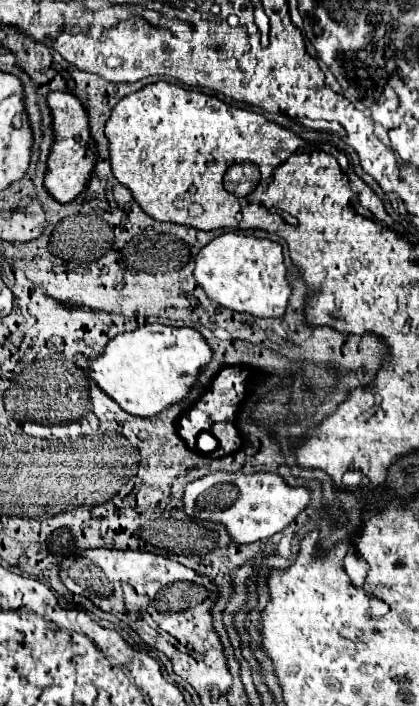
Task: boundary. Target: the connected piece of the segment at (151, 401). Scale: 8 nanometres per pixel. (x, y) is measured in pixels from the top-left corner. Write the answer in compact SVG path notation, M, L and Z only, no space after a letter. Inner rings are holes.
M146 324L112 338L104 354L92 358L90 376L122 410L134 416L156 416L192 392L202 368L210 364L212 356L212 348L194 328Z

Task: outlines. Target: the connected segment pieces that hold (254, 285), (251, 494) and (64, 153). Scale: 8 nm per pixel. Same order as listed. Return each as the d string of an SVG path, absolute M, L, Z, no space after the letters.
M224 232L214 238L206 250L198 254L194 268L194 278L214 302L236 312L250 312L258 318L282 318L286 314L292 294L286 274L288 268L278 242L236 232Z
M210 472L186 486L184 508L190 518L220 522L228 528L234 542L248 544L282 532L300 512L310 506L310 494L312 492L306 486L288 486L276 472Z
M50 92L48 106L52 106L52 116L56 122L56 142L52 144L52 154L48 158L48 174L44 186L58 202L72 202L86 190L98 162L98 150L90 134L88 110L80 98L68 92Z

